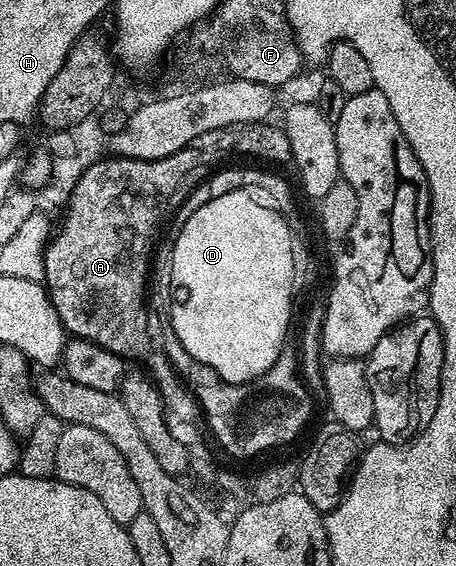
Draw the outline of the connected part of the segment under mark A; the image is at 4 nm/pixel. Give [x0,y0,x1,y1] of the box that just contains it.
[43,145,219,418]

